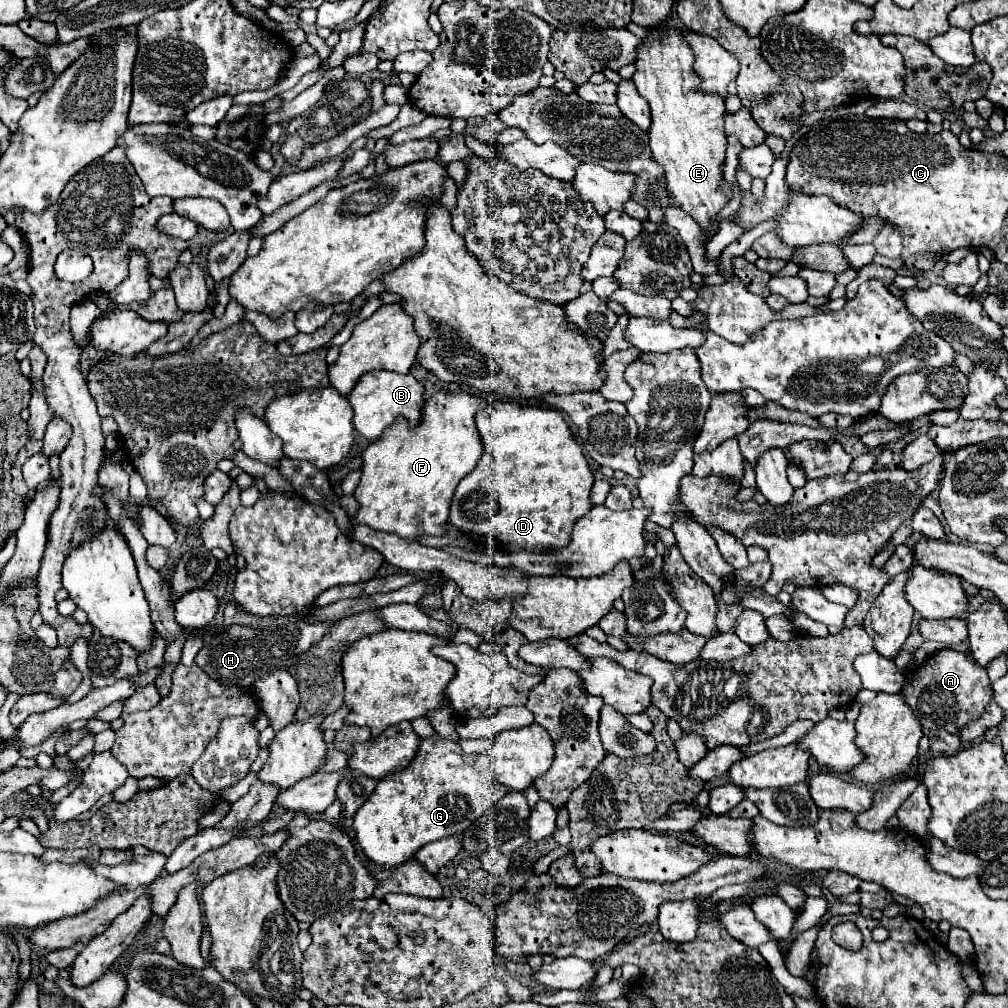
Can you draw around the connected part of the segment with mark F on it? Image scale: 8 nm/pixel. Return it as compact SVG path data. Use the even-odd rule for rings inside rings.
M438 392L426 400L422 426L410 430L406 422L396 422L362 452L362 476L354 490L354 498L358 502L358 512L352 524L364 524L378 532L394 532L406 540L418 540L422 536L444 536L450 514L450 500L458 482L470 474L482 454L480 434L474 424L474 416L480 408L484 408L478 396L470 396L466 392Z

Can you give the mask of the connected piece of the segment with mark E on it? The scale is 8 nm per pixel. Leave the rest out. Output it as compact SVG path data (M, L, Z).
M662 26L666 32L664 40L650 40L644 42L642 50L638 50L636 60L636 74L634 74L634 86L640 92L640 96L650 104L652 112L652 126L648 130L650 136L650 148L656 162L664 166L666 172L666 184L672 192L674 202L696 220L702 234L712 230L712 220L716 214L720 214L722 208L728 206L728 198L722 192L722 166L726 162L726 146L728 140L724 136L724 100L718 94L706 94L698 90L698 76L692 72L694 54L688 48L688 44L682 40L682 34L676 32L670 26Z

